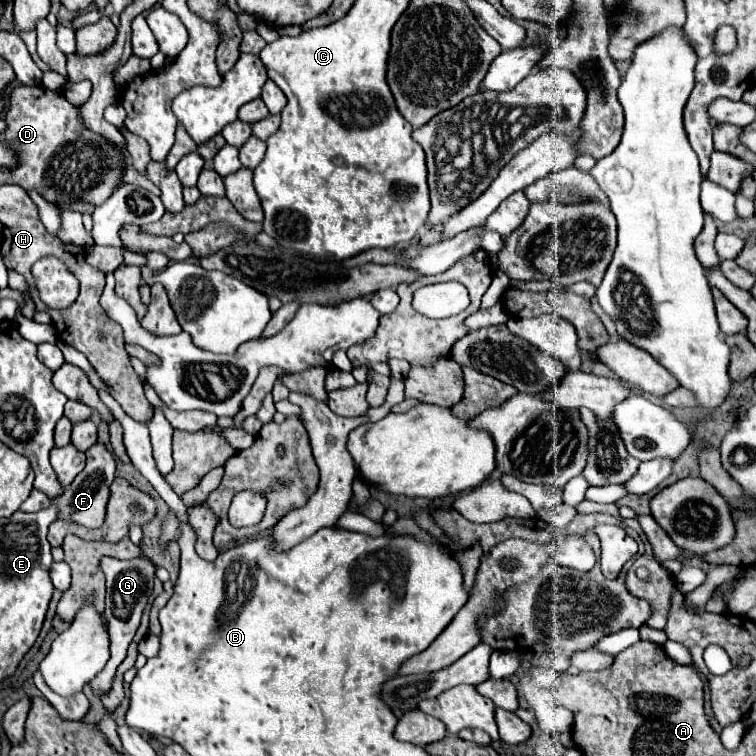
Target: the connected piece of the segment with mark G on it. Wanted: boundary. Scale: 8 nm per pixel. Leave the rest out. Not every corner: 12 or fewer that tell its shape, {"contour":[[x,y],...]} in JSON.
{"contour":[[153,562],[101,568],[111,658],[91,680],[97,696],[111,688],[143,608],[153,592]]}

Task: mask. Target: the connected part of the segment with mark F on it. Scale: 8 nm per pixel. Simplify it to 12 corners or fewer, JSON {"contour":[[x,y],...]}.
{"contour":[[91,446],[83,472],[49,500],[33,488],[19,510],[55,504],[59,520],[99,528],[105,522],[115,458]]}

